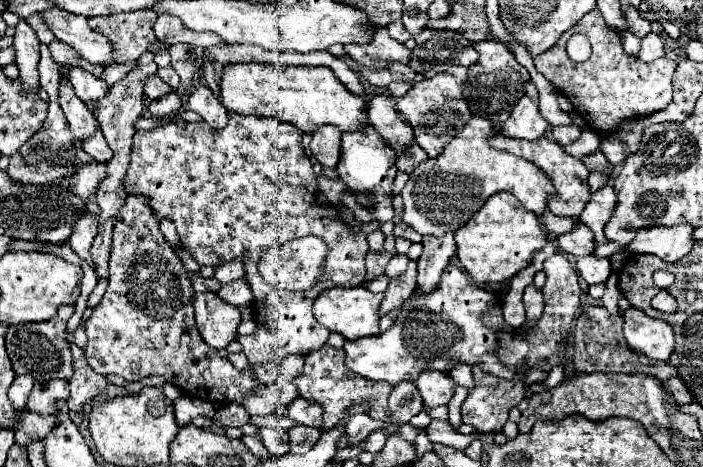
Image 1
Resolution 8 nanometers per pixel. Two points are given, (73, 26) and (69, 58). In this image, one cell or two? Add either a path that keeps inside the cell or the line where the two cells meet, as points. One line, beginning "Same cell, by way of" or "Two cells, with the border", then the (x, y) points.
Two cells, with the border (56, 39), (61, 40), (62, 43), (69, 44), (87, 62), (106, 67)

